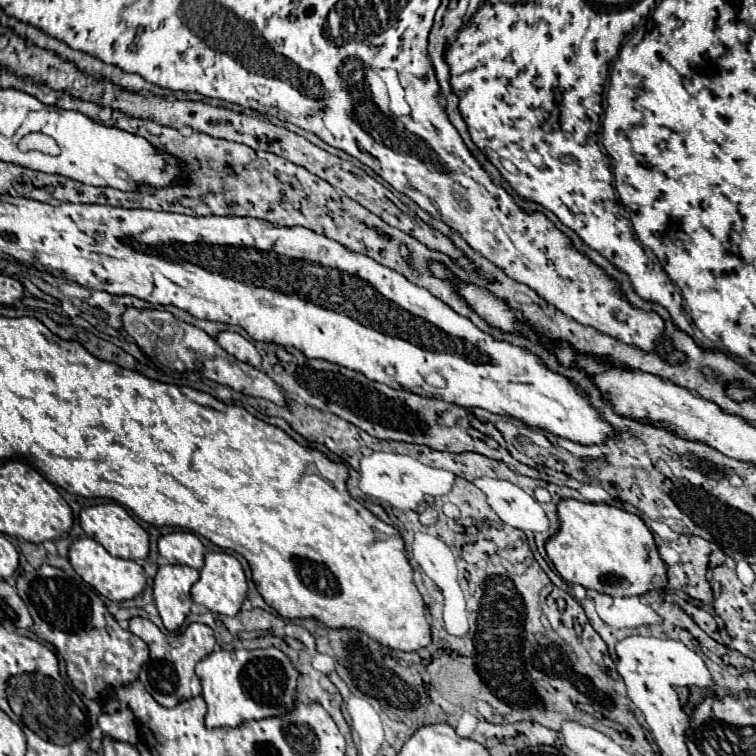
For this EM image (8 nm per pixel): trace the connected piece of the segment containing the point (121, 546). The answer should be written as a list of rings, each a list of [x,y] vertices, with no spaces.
[[[98,504],[84,508],[80,512],[80,526],[86,532],[86,536],[100,542],[112,556],[126,560],[144,560],[148,556],[150,544],[146,530],[120,504]]]

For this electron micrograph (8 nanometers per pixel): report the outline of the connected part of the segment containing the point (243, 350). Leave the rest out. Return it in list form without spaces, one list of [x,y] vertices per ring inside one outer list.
[[[224,330],[224,332],[218,332],[216,334],[216,342],[228,352],[228,354],[232,354],[234,358],[238,358],[238,360],[242,360],[242,362],[246,362],[246,364],[250,364],[250,366],[254,366],[254,368],[260,368],[260,354],[258,354],[258,350],[254,348],[254,344],[252,342],[248,342],[246,338],[242,338],[240,334],[236,334],[236,332],[230,332],[230,330]]]

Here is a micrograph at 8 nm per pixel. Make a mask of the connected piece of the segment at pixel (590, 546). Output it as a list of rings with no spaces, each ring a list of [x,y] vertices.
[[[574,498],[560,500],[556,510],[560,528],[546,540],[544,548],[566,582],[608,596],[642,596],[648,590],[666,586],[666,564],[642,518],[610,504],[592,504]]]

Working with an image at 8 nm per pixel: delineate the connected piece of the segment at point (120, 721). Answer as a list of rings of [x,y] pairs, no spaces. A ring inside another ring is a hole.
[[[124,706],[122,710],[118,710],[116,714],[100,714],[98,726],[102,728],[102,732],[106,736],[110,736],[114,740],[130,742],[130,744],[138,742],[136,718],[134,718],[134,712],[128,706]]]

